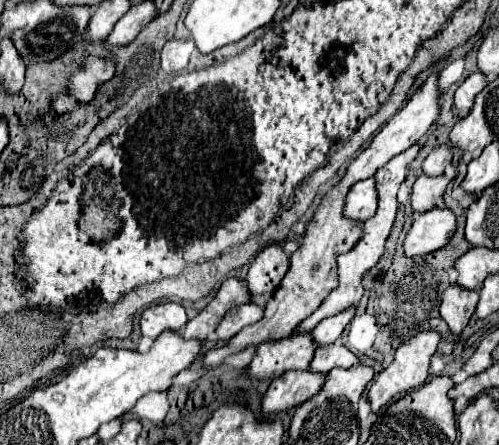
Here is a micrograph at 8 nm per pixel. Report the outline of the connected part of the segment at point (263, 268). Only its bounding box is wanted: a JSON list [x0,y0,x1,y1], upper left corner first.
[247,244,289,298]

